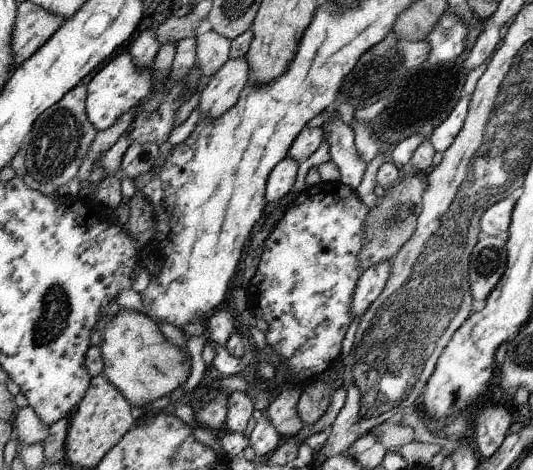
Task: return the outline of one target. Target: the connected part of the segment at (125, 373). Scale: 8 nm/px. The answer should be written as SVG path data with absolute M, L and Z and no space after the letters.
M120 309L120 312L111 318L100 334L103 337L103 343L99 345L101 357L103 357L103 374L127 400L131 401L131 406L145 407L145 405L161 399L164 395L173 393L177 387L181 387L189 379L192 371L192 359L189 359L189 355L182 351L181 347L169 343L155 321L145 313Z

